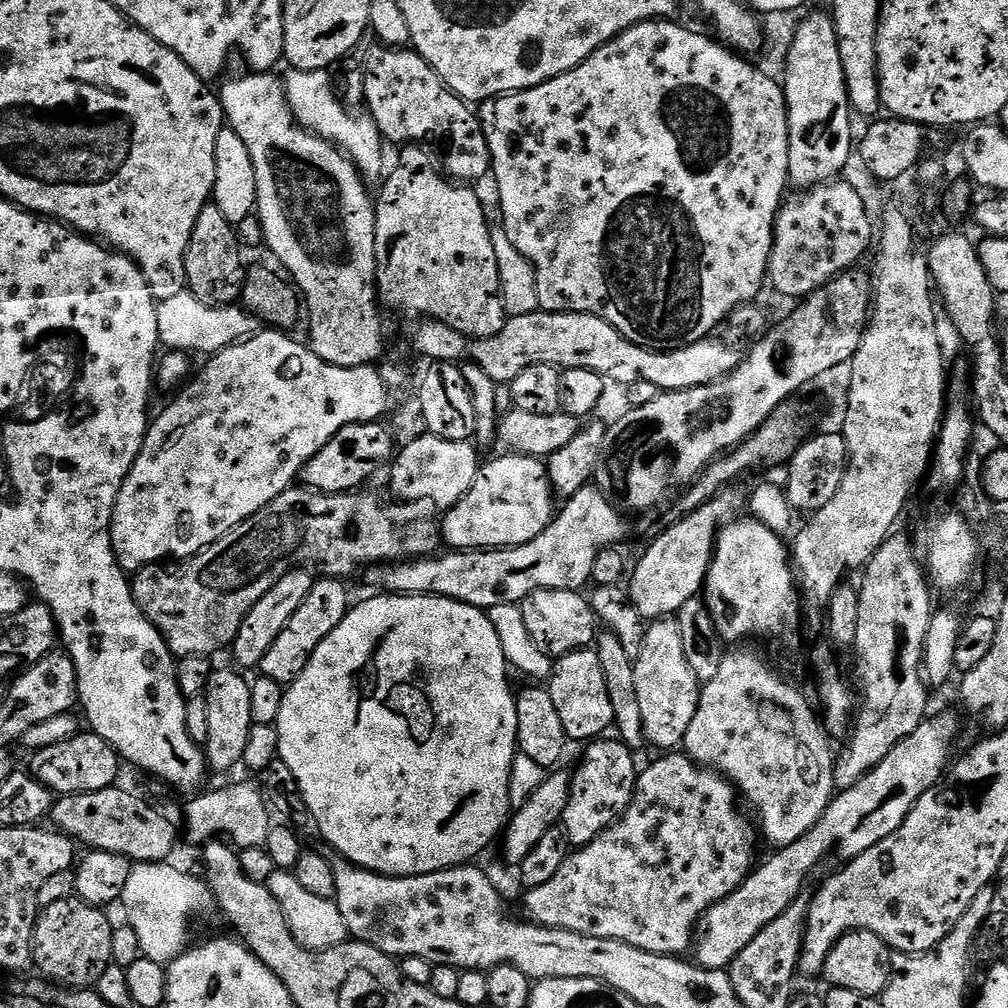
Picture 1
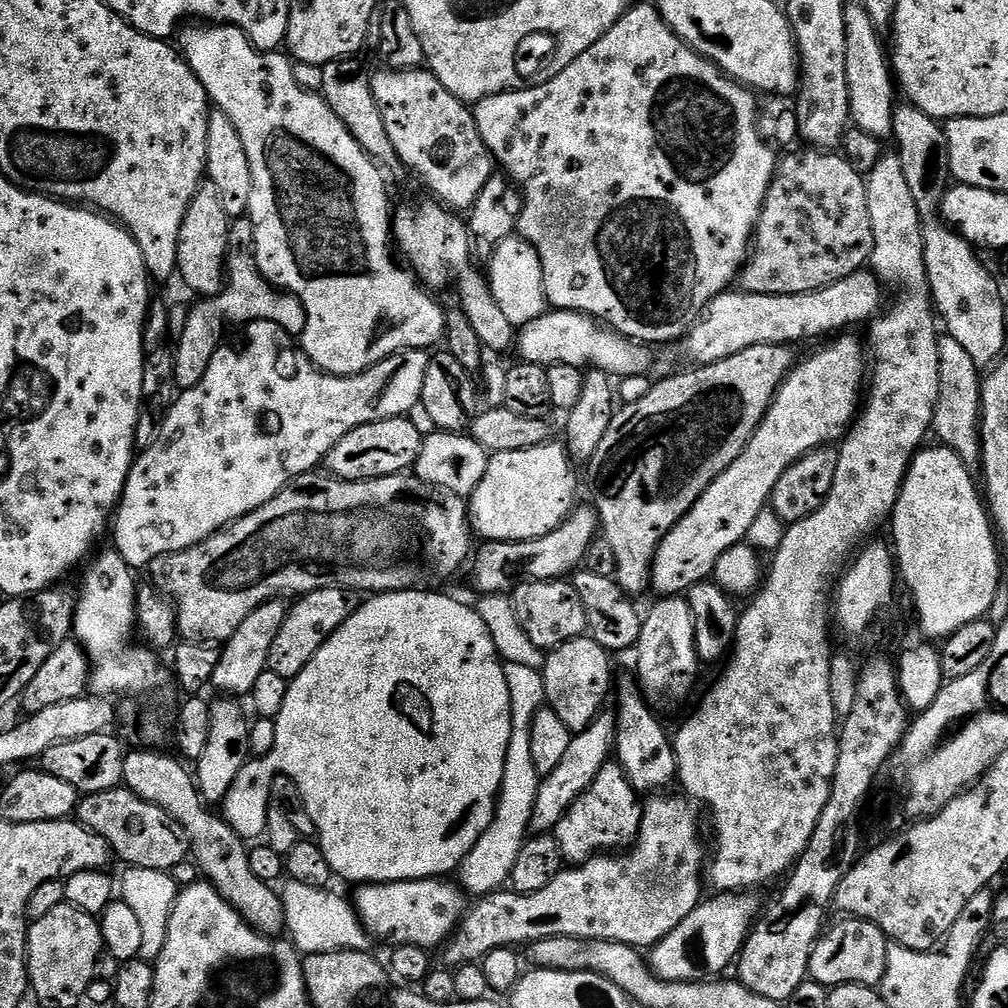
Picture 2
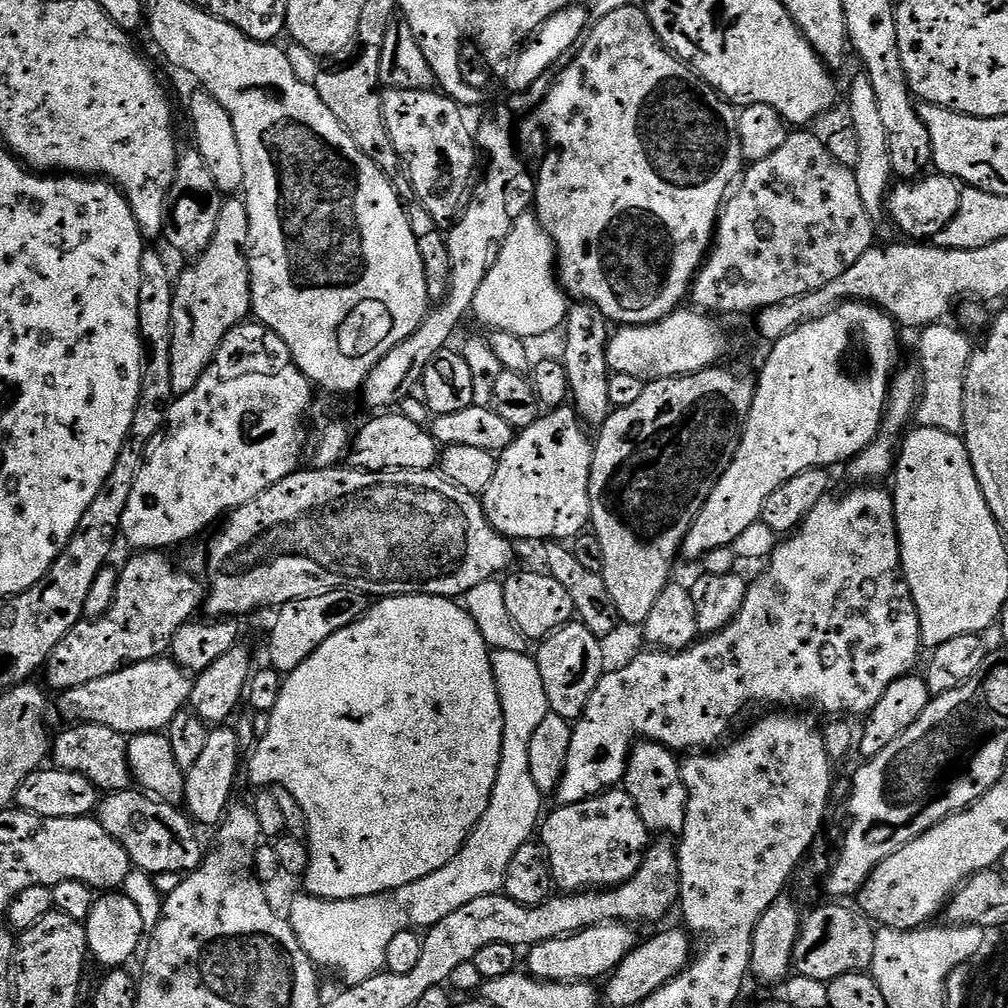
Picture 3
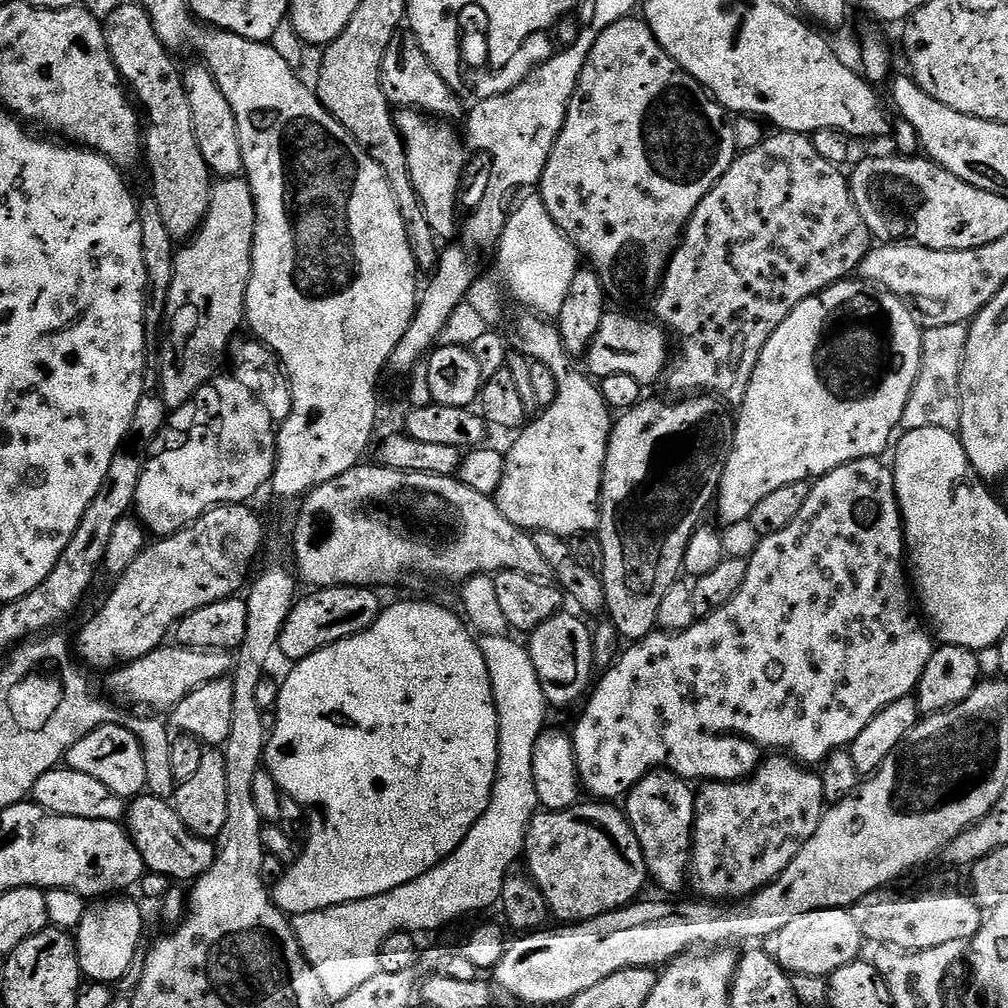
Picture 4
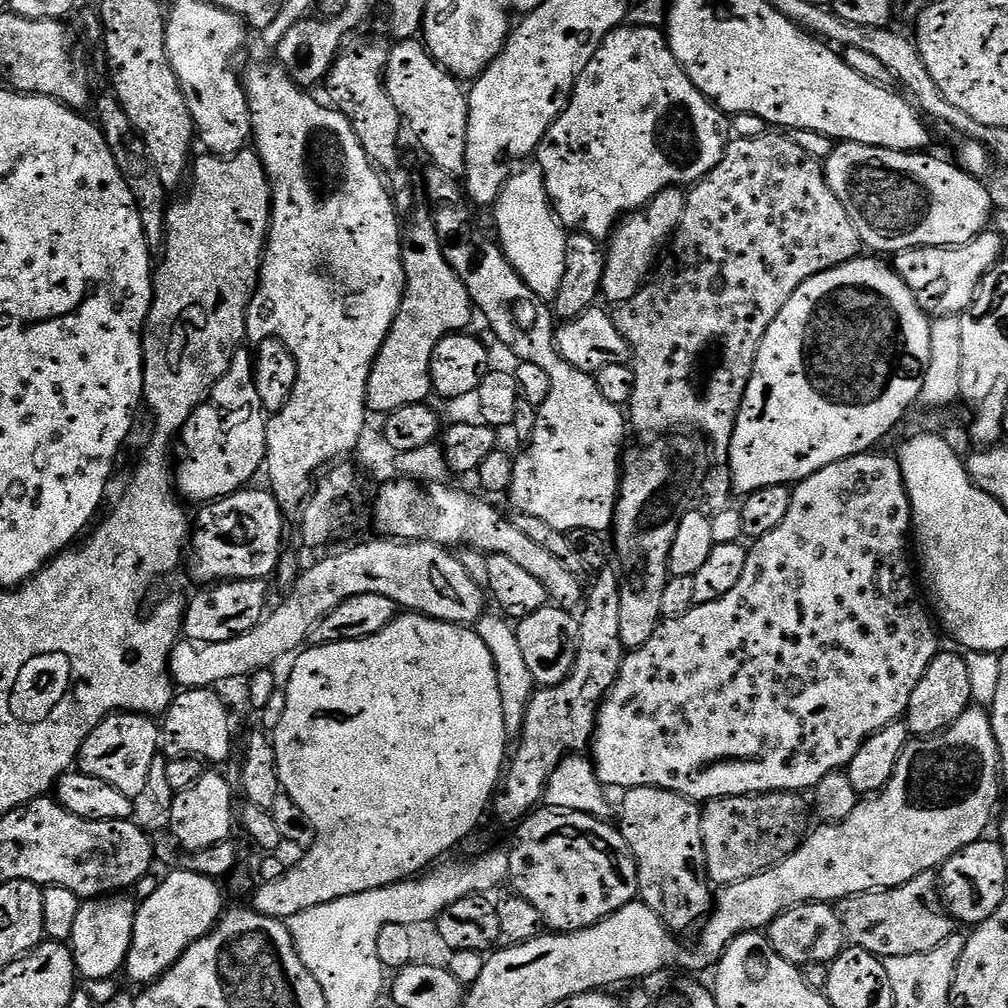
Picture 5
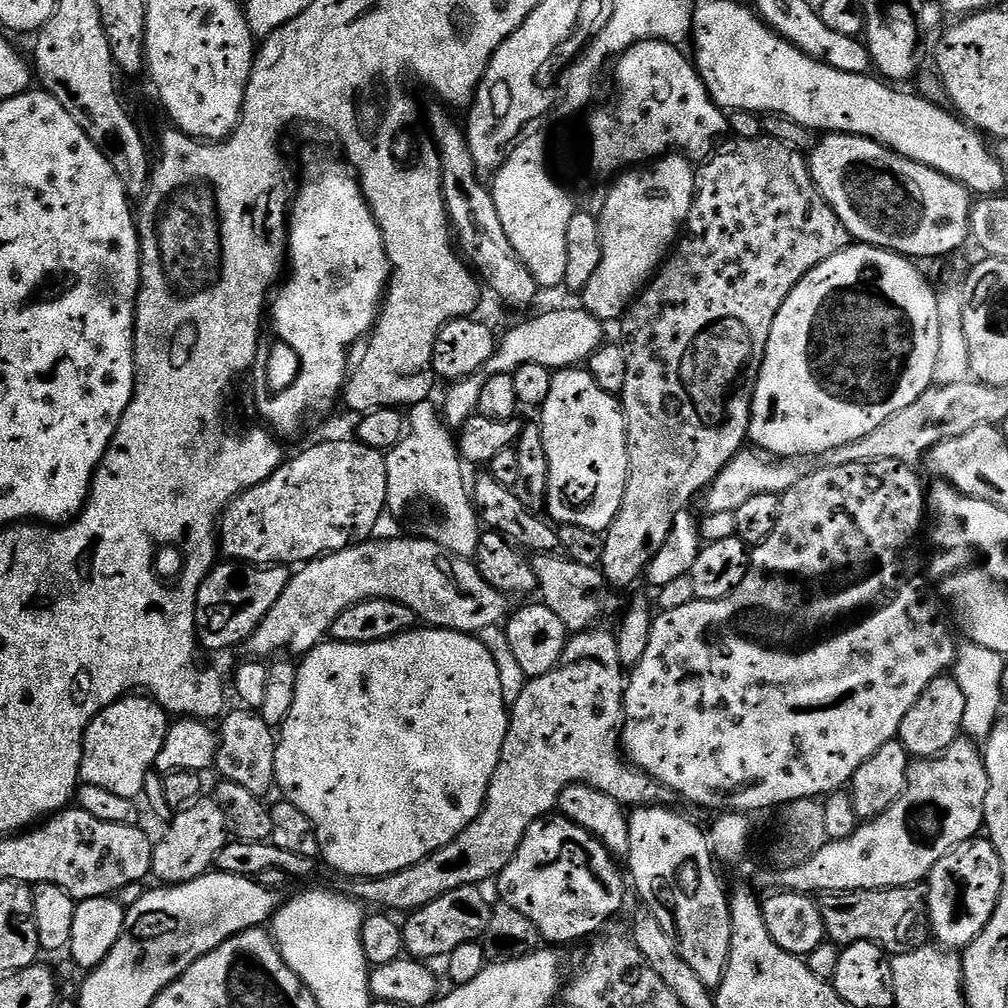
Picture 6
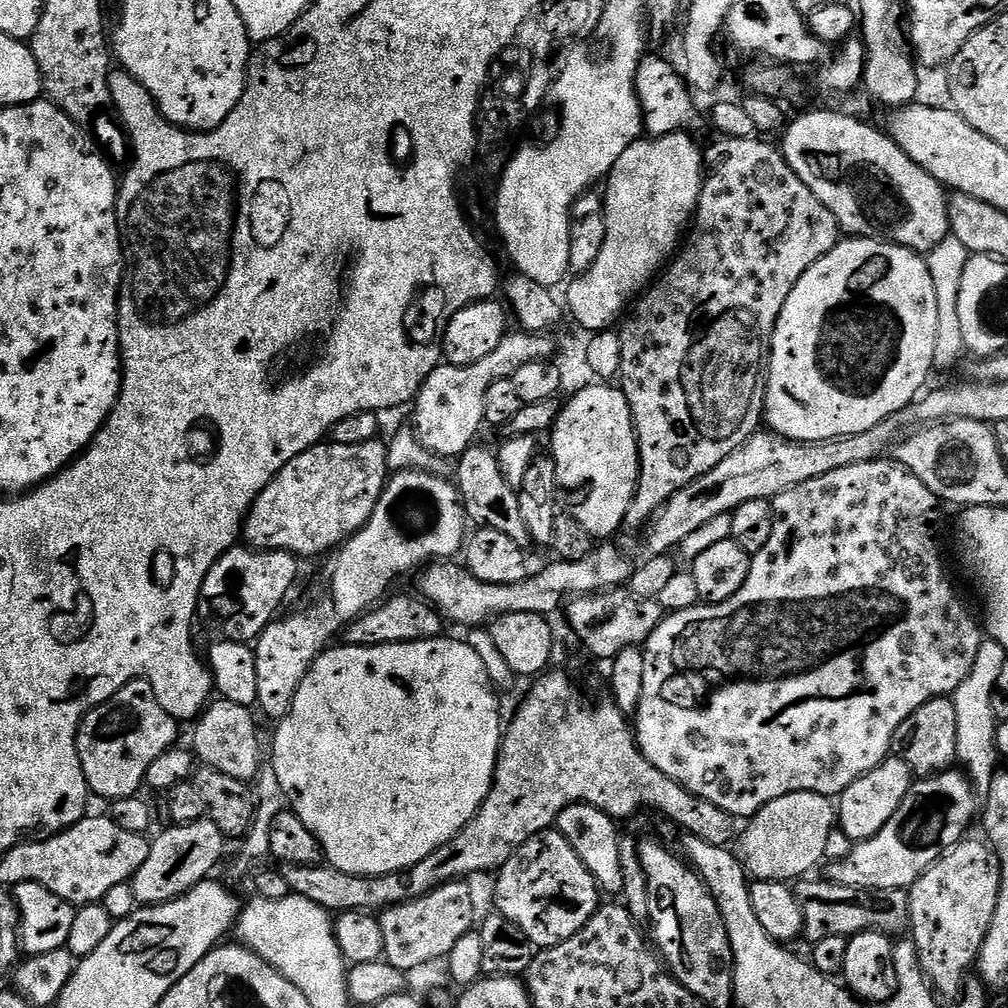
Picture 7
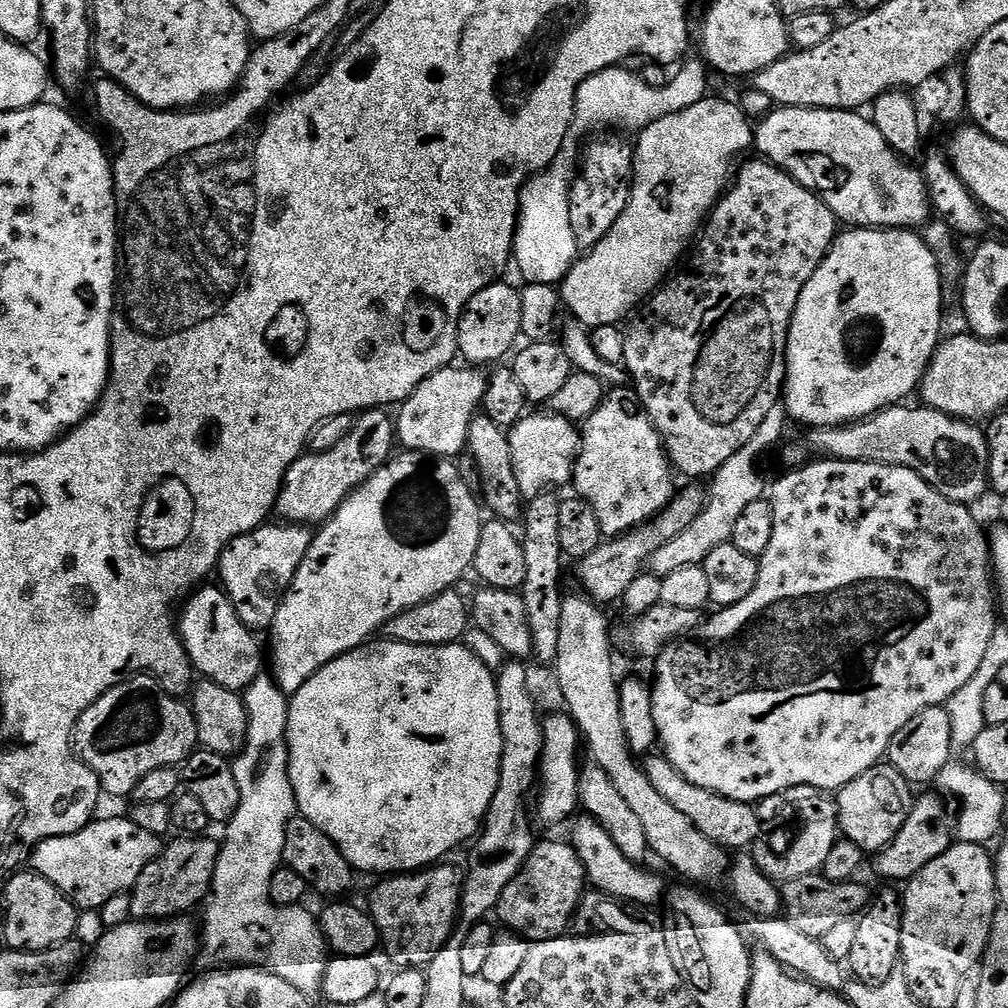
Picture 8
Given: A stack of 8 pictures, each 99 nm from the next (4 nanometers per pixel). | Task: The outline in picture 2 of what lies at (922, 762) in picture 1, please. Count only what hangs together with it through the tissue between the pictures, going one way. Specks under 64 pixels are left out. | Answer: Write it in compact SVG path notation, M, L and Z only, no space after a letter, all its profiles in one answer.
M716 894L713 900L705 899L666 938L652 945L650 967L659 980L690 982L719 977L733 967L739 957L748 933L762 912L762 904L752 894Z

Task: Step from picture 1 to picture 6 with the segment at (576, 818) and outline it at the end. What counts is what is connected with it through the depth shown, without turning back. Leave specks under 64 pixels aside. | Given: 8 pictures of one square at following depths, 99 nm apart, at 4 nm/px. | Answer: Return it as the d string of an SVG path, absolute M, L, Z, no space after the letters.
M552 814L534 822L534 826L526 830L526 838L522 838L518 854L514 854L512 861L501 870L494 881L494 887L500 891L499 899L503 903L514 906L514 910L526 914L526 918L538 926L541 941L548 943L549 940L552 946L572 944L575 940L587 941L595 937L603 929L600 927L623 906L626 876L621 865L619 868L615 863L619 864L608 847L591 836L585 828L564 816Z

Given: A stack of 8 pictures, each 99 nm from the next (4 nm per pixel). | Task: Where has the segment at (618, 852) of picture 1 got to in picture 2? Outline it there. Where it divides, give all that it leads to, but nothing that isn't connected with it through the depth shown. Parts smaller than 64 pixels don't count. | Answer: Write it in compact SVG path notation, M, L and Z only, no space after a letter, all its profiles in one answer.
M652 794L647 797L646 803L643 805L644 813L642 814L642 822L640 823L640 838L635 845L623 854L601 854L592 860L587 860L579 866L565 867L554 878L554 882L550 882L550 886L542 886L542 890L534 890L534 894L526 894L521 896L519 892L511 890L501 890L493 892L487 896L481 896L475 901L476 904L467 909L464 919L460 921L455 932L448 937L443 945L444 960L449 969L455 970L461 968L463 964L475 964L483 961L487 952L493 952L499 948L511 948L513 946L531 946L545 940L546 938L578 938L579 940L605 940L606 942L614 942L615 944L625 944L637 950L651 949L662 938L666 938L666 934L670 934L670 930L674 930L674 926L678 926L678 922L682 922L682 918L686 918L686 914L690 914L695 908L701 904L702 895L700 896L700 880L702 884L702 873L706 868L706 848L700 845L700 828L696 825L696 816L692 813L693 805L687 799L679 800L676 796L668 796L672 794Z

